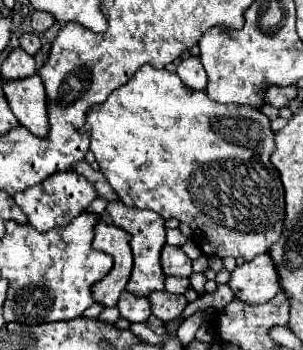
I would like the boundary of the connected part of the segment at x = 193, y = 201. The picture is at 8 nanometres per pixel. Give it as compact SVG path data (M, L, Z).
M144 65L134 73L134 77L126 85L122 85L114 93L110 93L110 97L104 103L92 105L88 109L82 131L90 133L90 151L94 153L94 157L100 165L100 171L108 179L110 187L114 189L114 193L118 193L118 199L128 207L152 209L162 219L178 219L180 223L190 225L190 229L194 233L194 243L200 247L200 251L204 255L208 255L208 257L214 255L220 259L242 257L242 259L250 261L256 255L268 253L268 249L280 239L282 223L284 223L284 215L286 215L284 213L284 187L282 187L278 169L270 161L270 155L274 151L274 133L270 129L270 119L266 115L262 115L260 111L244 107L244 105L220 105L216 101L210 101L210 97L204 91L186 89L176 73L168 73L166 69L158 71L152 65Z

